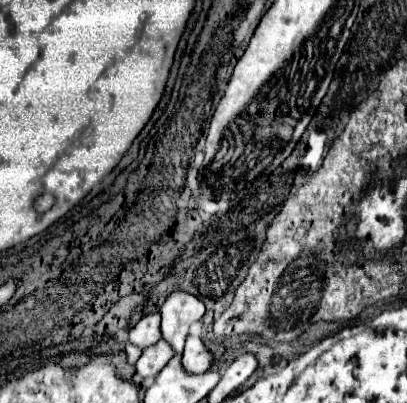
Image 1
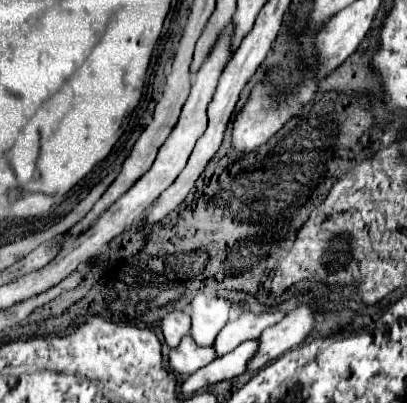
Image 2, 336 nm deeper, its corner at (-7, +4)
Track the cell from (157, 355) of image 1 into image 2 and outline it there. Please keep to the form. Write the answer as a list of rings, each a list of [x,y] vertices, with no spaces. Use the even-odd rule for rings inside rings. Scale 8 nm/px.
[[[185,336],[181,340],[181,344],[177,348],[173,348],[171,354],[169,354],[173,372],[181,374],[185,378],[189,374],[193,374],[195,370],[207,366],[215,358],[217,358],[217,354],[215,354],[213,346],[197,346],[191,336]]]

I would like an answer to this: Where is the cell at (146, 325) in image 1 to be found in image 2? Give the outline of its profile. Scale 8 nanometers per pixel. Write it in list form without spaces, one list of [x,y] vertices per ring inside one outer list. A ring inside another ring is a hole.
[[[169,312],[163,320],[161,320],[161,330],[163,330],[163,336],[165,336],[165,342],[171,346],[171,348],[175,348],[179,342],[181,342],[181,338],[185,336],[185,334],[189,334],[189,326],[191,326],[191,318],[185,314],[185,312]]]

